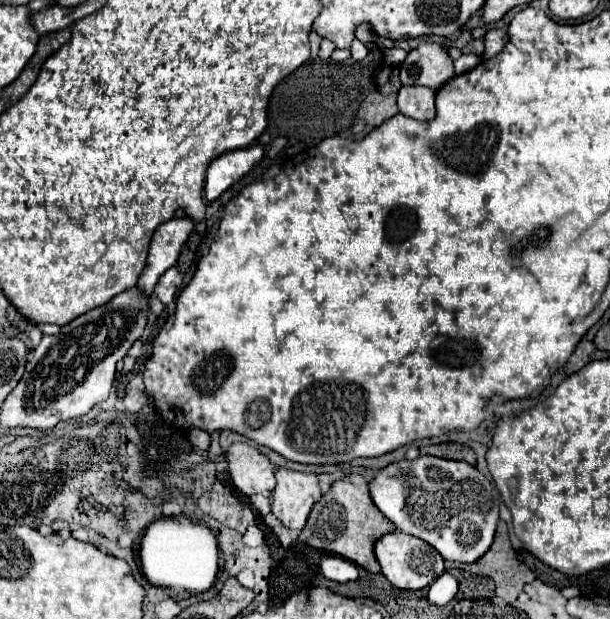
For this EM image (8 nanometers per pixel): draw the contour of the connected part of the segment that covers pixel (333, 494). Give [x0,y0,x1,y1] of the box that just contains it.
[300,474,394,572]

